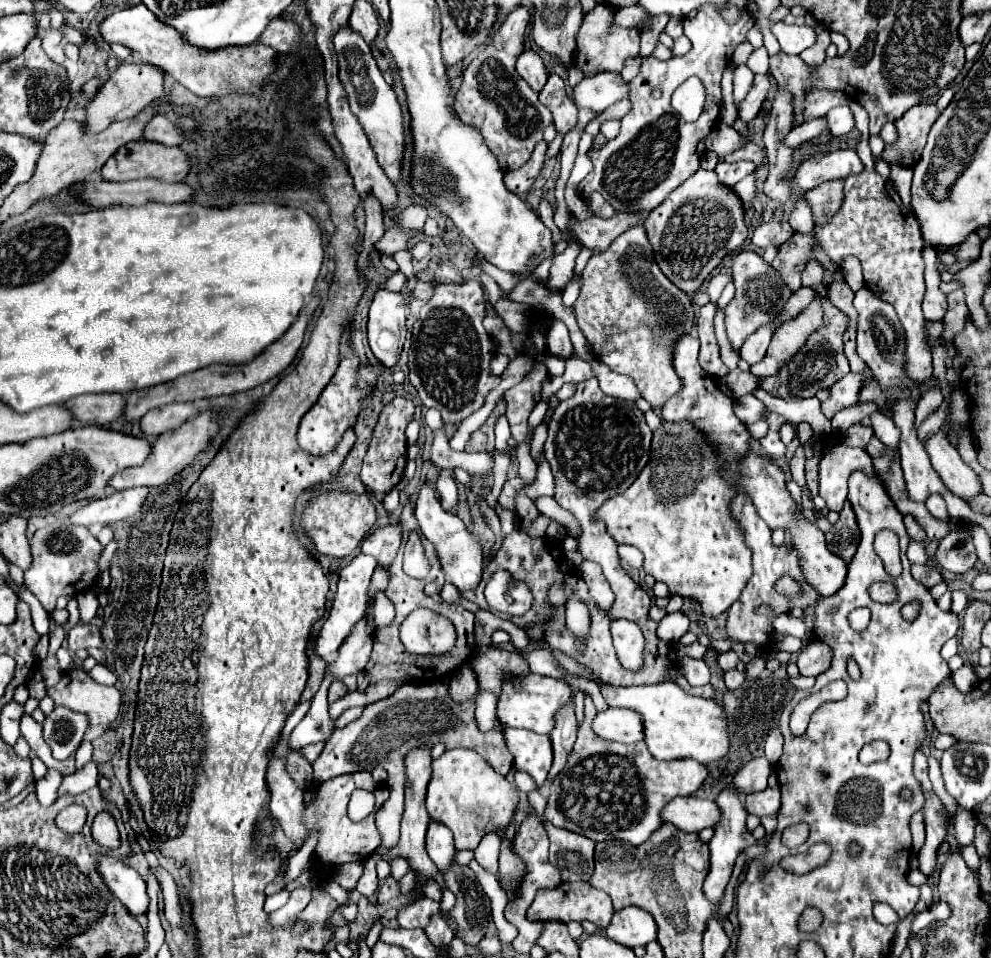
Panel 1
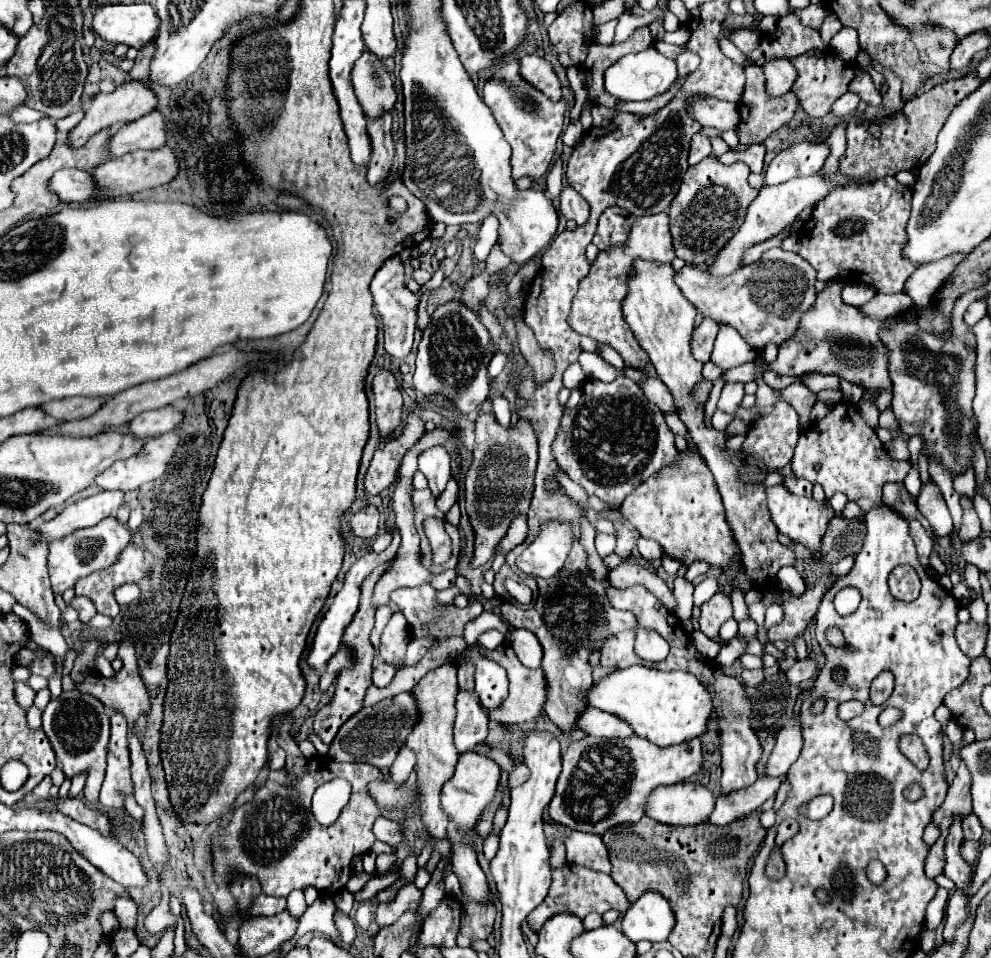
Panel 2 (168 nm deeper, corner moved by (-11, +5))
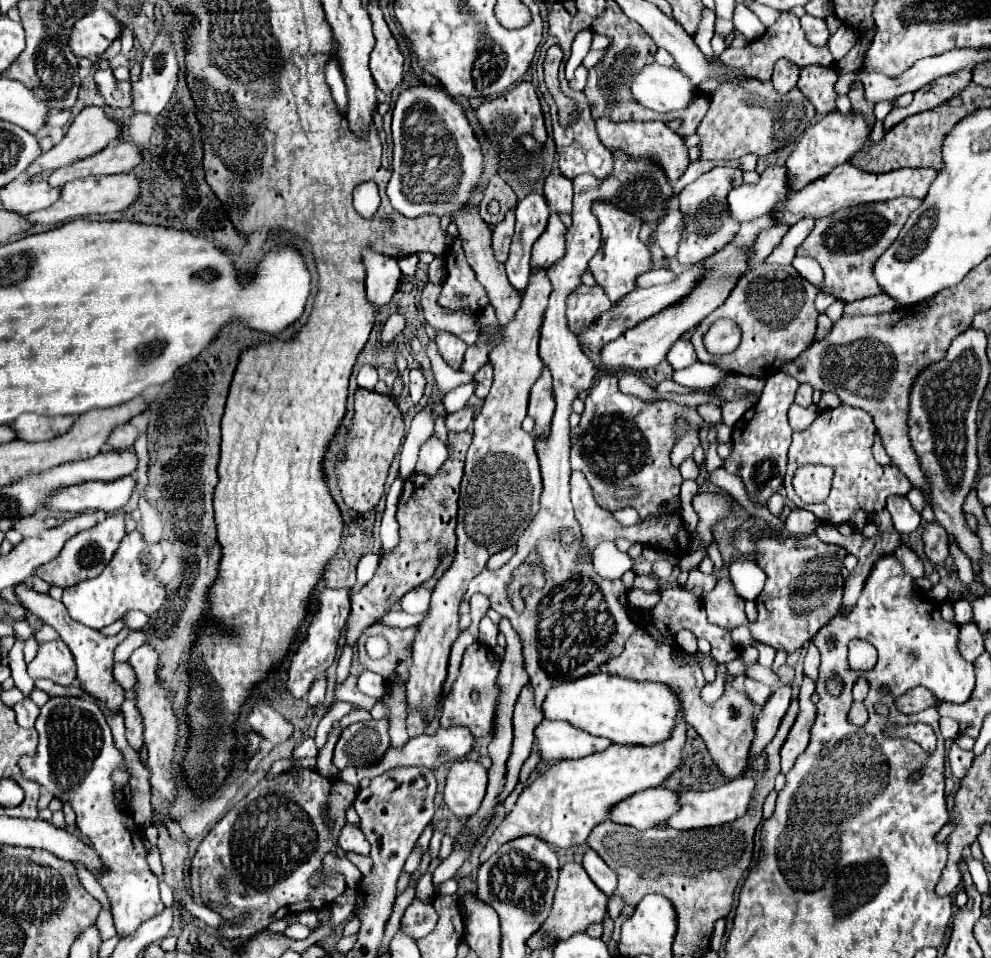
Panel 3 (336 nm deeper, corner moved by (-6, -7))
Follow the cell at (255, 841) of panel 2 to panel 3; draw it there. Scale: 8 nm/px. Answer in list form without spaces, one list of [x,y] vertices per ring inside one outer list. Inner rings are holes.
[[[291,770],[287,774],[279,774],[273,780],[261,780],[241,802],[237,802],[203,838],[199,844],[189,870],[189,884],[193,896],[199,898],[207,908],[213,908],[221,914],[223,924],[217,928],[217,934],[225,940],[243,940],[253,936],[259,930],[265,930],[275,918],[285,918],[289,914],[299,914],[303,910],[317,910],[345,892],[345,880],[341,876],[333,876],[333,880],[325,880],[321,888],[309,888],[309,876],[321,868],[321,860],[329,848],[337,848],[337,836],[341,826],[345,824],[345,808],[355,800],[359,786],[345,784],[343,780],[331,780],[329,788],[323,784],[323,776],[315,770]],[[323,810],[327,816],[335,818],[335,832],[323,828]],[[219,878],[227,880],[227,890],[217,884]],[[241,914],[251,914],[241,924],[233,924],[233,920]]]

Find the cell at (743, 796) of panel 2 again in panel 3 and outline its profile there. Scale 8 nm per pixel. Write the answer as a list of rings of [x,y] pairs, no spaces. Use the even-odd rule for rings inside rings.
[[[741,776],[737,780],[729,780],[727,784],[699,792],[699,790],[683,790],[679,792],[679,804],[681,808],[663,822],[667,828],[677,828],[677,830],[691,830],[691,828],[707,828],[707,826],[717,826],[717,824],[729,824],[745,814],[745,808],[749,808],[749,796],[753,796],[755,780],[753,776]]]

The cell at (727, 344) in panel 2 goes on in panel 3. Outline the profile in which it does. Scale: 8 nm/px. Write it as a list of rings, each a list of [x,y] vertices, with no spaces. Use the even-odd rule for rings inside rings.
[[[691,364],[685,370],[673,372],[671,380],[681,384],[681,386],[687,386],[687,388],[703,390],[703,388],[709,388],[709,386],[717,384],[725,376],[727,376],[727,372],[723,372],[717,366],[711,366],[711,364]]]

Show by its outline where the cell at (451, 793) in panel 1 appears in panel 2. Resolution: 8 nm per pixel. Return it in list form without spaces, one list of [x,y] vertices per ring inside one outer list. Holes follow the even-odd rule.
[[[462,752],[458,756],[456,772],[454,776],[444,784],[442,788],[442,810],[448,814],[448,818],[458,826],[458,832],[462,836],[476,834],[476,824],[490,806],[490,800],[494,800],[498,784],[500,784],[500,766],[488,758],[486,754],[478,752]]]

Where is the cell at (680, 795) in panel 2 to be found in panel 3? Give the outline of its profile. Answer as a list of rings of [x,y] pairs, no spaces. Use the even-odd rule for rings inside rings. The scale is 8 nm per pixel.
[[[647,788],[617,802],[609,818],[615,824],[633,826],[637,830],[659,826],[677,810],[677,792],[667,788]]]

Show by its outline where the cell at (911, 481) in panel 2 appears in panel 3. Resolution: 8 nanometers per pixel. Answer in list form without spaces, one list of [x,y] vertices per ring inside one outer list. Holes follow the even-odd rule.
[[[891,496],[887,500],[887,510],[891,514],[893,526],[900,534],[909,534],[917,530],[921,524],[921,516],[913,510],[909,500],[903,496]]]

